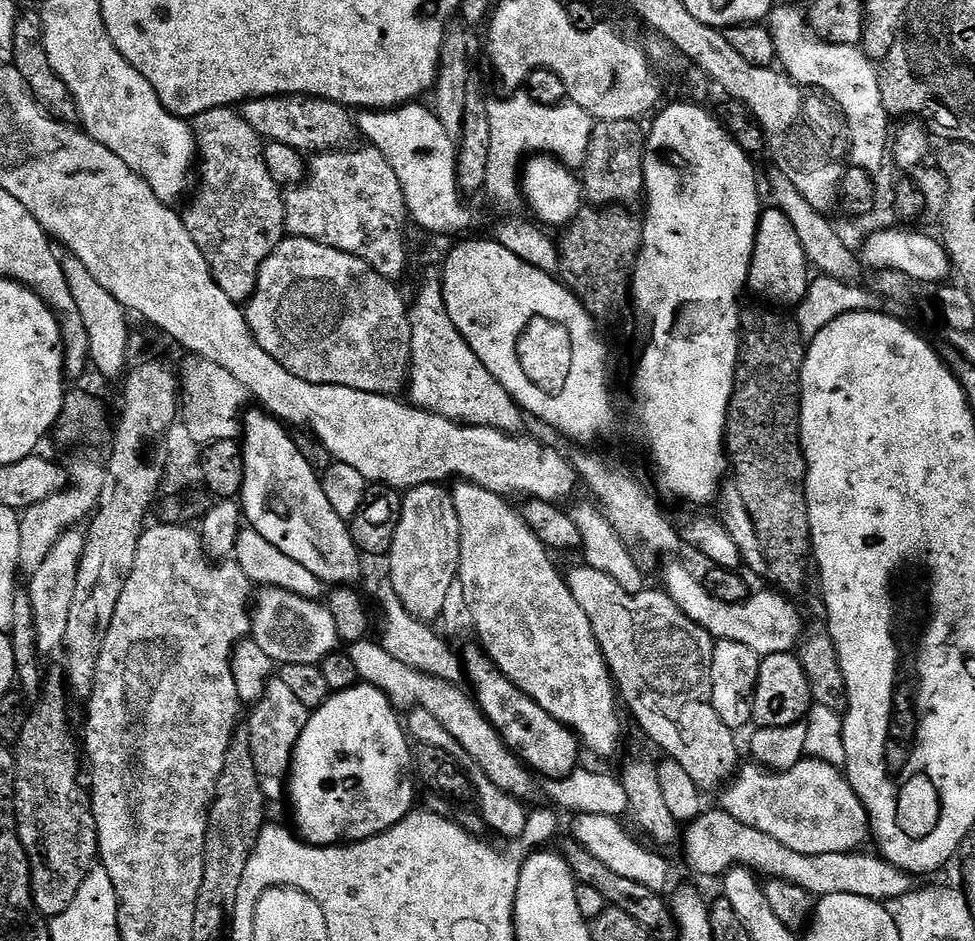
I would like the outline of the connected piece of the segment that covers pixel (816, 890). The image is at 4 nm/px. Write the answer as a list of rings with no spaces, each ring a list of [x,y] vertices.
[[[702,811],[682,832],[684,856],[700,876],[720,878],[732,868],[749,868],[761,877],[802,886],[814,898],[830,894],[854,894],[858,898],[887,902],[913,891],[912,873],[903,872],[879,854],[867,856],[864,850],[842,854],[798,854],[798,850],[790,850],[790,846],[774,842],[770,834],[762,834],[762,830],[754,830],[754,826],[738,822],[738,818],[729,812],[715,811]]]

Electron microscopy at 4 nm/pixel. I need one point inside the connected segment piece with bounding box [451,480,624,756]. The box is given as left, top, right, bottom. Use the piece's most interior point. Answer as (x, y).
(531, 626)

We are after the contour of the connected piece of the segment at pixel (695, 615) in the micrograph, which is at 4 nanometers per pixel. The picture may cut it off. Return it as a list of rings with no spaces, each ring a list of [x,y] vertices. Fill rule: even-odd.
[[[684,564],[666,565],[664,584],[663,587],[668,597],[691,620],[698,622],[698,626],[705,628],[715,641],[742,642],[742,646],[750,646],[750,650],[754,650],[761,658],[772,654],[792,652],[801,643],[805,628],[803,622],[800,621],[800,612],[792,605],[795,603],[779,591],[756,592],[752,597],[748,596],[743,602],[737,604],[720,601],[714,594],[708,592],[701,577],[696,577]]]

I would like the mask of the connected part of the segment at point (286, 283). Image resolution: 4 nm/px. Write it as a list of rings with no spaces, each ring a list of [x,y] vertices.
[[[288,236],[280,245],[273,250],[270,258],[261,266],[256,283],[256,293],[247,301],[246,315],[248,325],[254,334],[254,338],[266,350],[266,354],[273,356],[290,374],[302,378],[311,384],[329,384],[330,386],[346,386],[350,390],[362,390],[373,392],[379,396],[396,396],[405,391],[409,383],[409,369],[412,367],[411,354],[411,322],[409,320],[409,301],[404,301],[402,293],[396,289],[393,281],[387,280],[378,270],[374,269],[362,258],[358,258],[349,252],[338,250],[334,246],[326,246],[322,242],[314,242],[310,238],[301,236]]]

